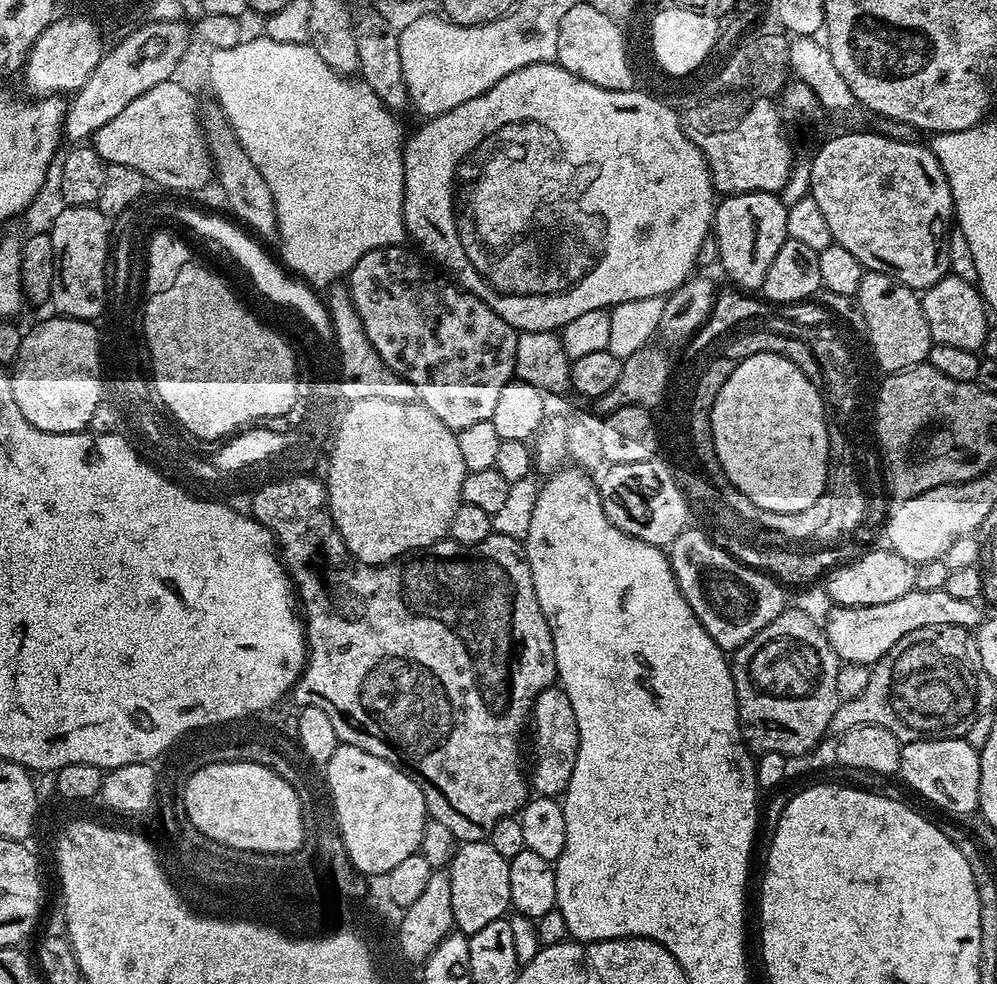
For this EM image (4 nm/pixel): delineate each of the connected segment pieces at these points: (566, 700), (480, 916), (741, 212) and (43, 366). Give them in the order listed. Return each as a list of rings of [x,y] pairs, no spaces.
[[[553,686],[538,694],[532,707],[530,740],[531,736],[532,752],[536,755],[536,769],[530,772],[531,791],[542,796],[563,797],[574,774],[574,762],[578,762],[580,745],[578,718],[574,718],[574,706],[570,706],[570,698],[563,688]]]
[[[466,840],[457,847],[450,867],[450,902],[452,903],[452,923],[463,935],[470,937],[482,926],[501,919],[504,911],[509,911],[510,870],[508,859],[487,840]]]
[[[737,192],[725,195],[721,200],[724,201],[721,204],[719,201],[714,208],[714,235],[718,242],[719,267],[724,267],[725,274],[736,283],[733,285],[744,290],[759,289],[760,283],[766,278],[766,270],[770,270],[770,262],[774,262],[774,254],[778,254],[778,250],[788,239],[788,205],[774,192]]]
[[[71,318],[55,319],[38,325],[32,333],[29,331],[25,335],[16,363],[10,372],[12,389],[14,390],[14,402],[18,402],[18,410],[22,410],[26,422],[30,422],[38,430],[42,430],[43,432],[83,432],[87,429],[90,418],[94,418],[94,410],[99,406],[100,396],[104,395],[105,377],[102,375],[102,347],[100,348],[100,340],[96,337],[96,332],[92,329],[93,325],[89,321],[74,320]]]

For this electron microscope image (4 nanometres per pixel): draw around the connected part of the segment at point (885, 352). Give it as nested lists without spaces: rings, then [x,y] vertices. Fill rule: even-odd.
[[[865,271],[855,299],[864,319],[863,331],[868,331],[868,344],[872,347],[871,359],[877,369],[881,368],[881,373],[905,372],[907,368],[915,368],[916,365],[927,361],[933,346],[932,335],[930,326],[926,326],[926,314],[922,314],[920,296],[913,289],[907,288],[905,284],[899,284],[897,280],[881,272]]]

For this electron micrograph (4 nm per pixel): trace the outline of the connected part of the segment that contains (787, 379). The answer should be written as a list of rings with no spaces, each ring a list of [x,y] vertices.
[[[756,353],[753,356],[745,356],[737,363],[734,374],[726,378],[726,386],[722,386],[722,390],[717,395],[717,401],[712,406],[712,441],[716,447],[718,462],[733,486],[742,494],[746,494],[746,498],[750,498],[750,502],[754,502],[762,510],[801,512],[813,506],[814,502],[818,502],[819,496],[825,492],[828,482],[828,437],[824,434],[822,422],[822,400],[817,399],[815,388],[816,385],[807,380],[806,374],[786,357],[778,353]]]

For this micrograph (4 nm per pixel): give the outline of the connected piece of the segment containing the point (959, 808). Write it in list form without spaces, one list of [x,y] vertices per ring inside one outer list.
[[[964,738],[909,740],[900,750],[899,775],[921,796],[944,812],[968,816],[978,809],[980,754]]]

